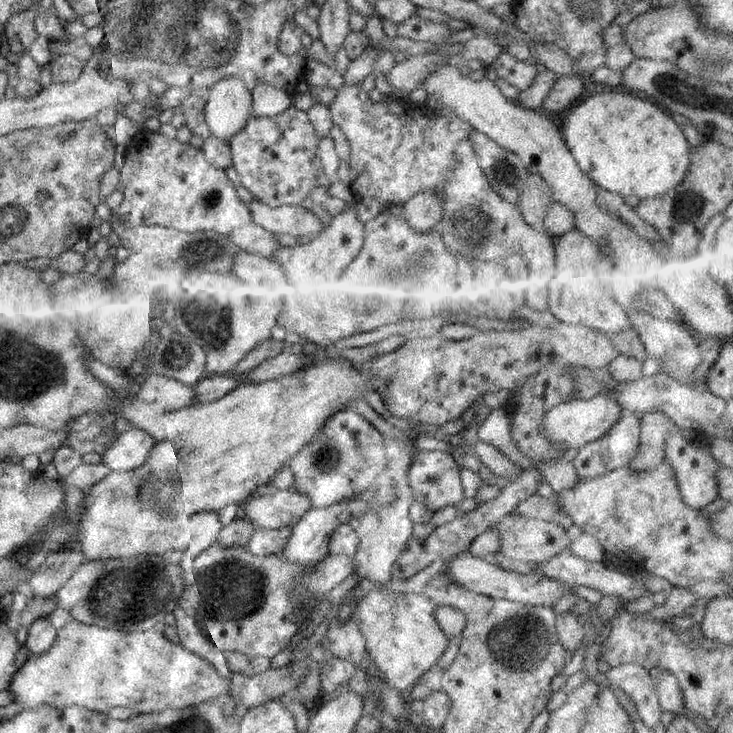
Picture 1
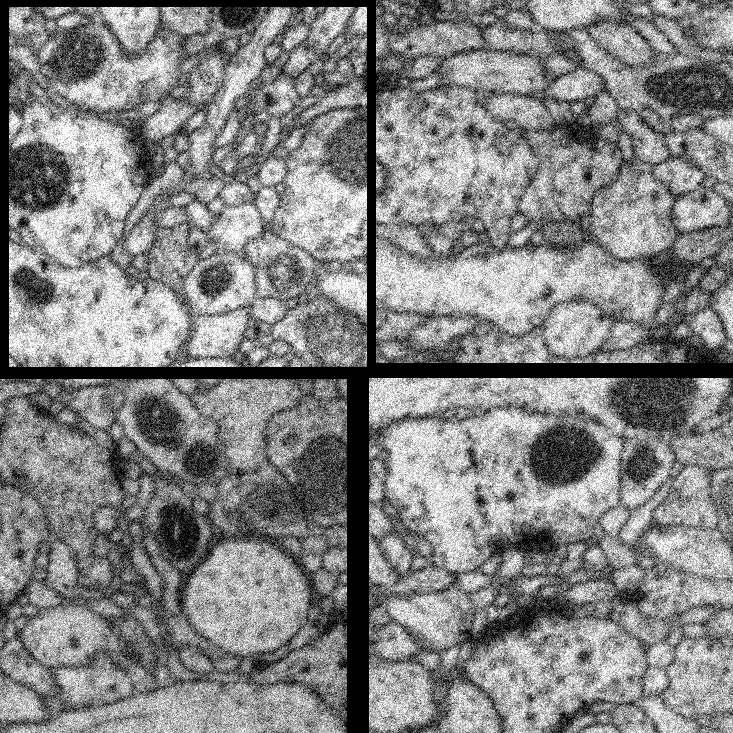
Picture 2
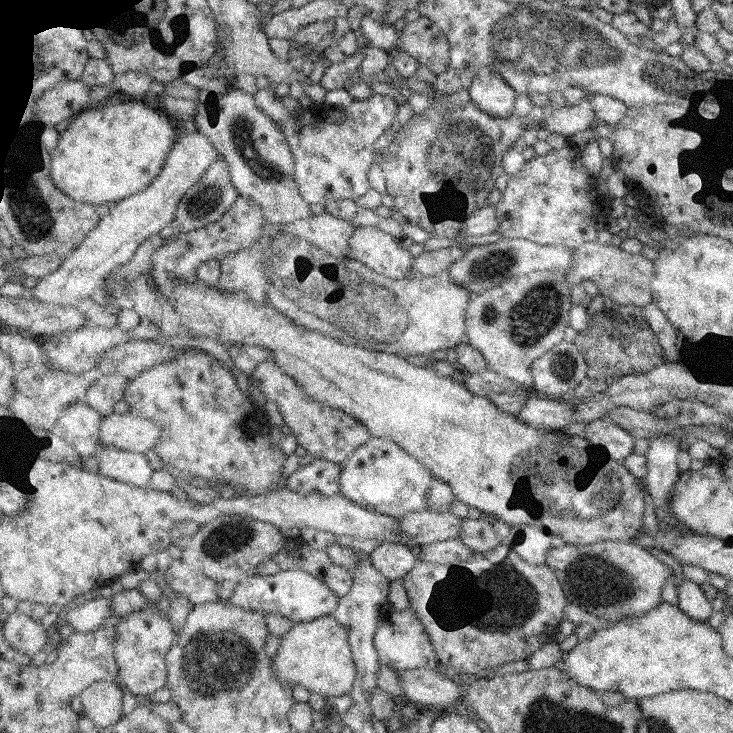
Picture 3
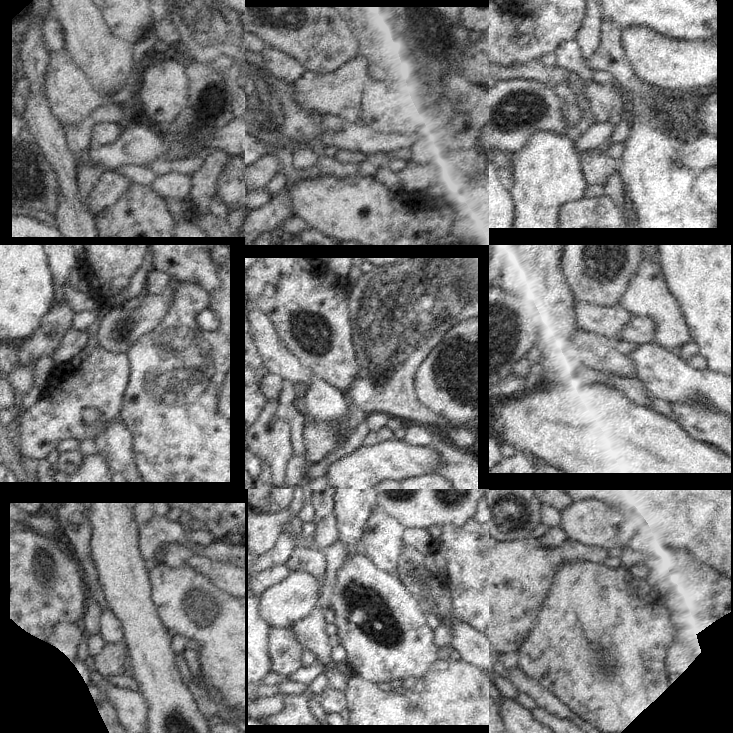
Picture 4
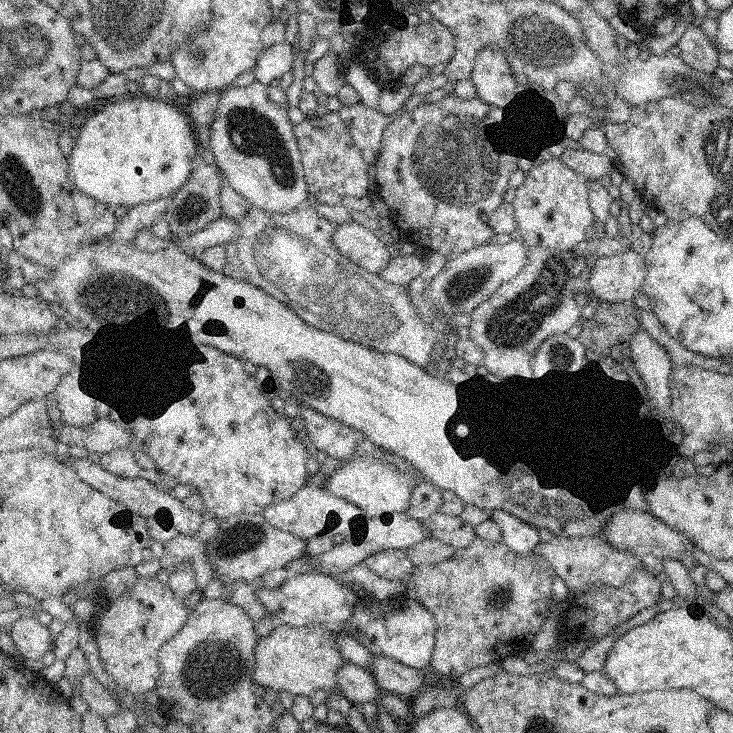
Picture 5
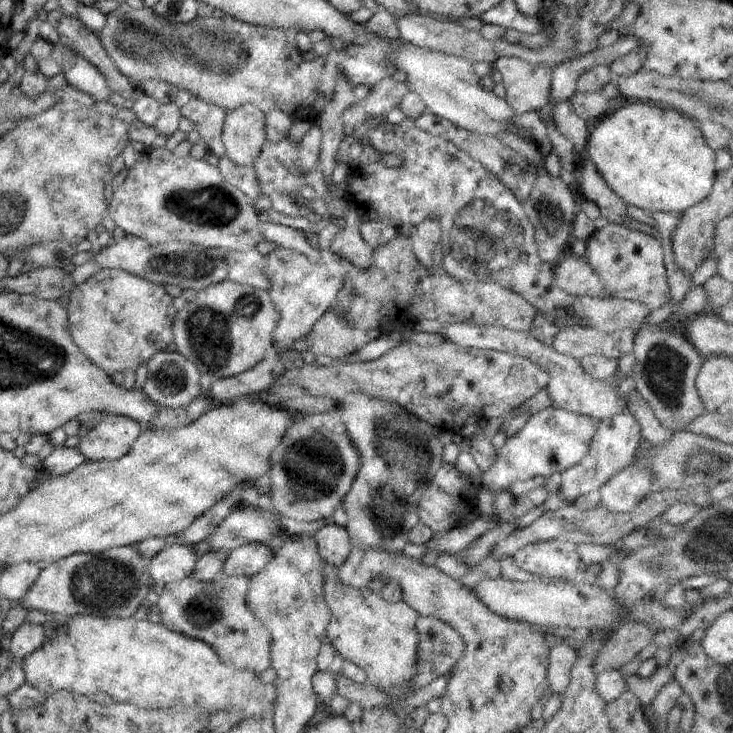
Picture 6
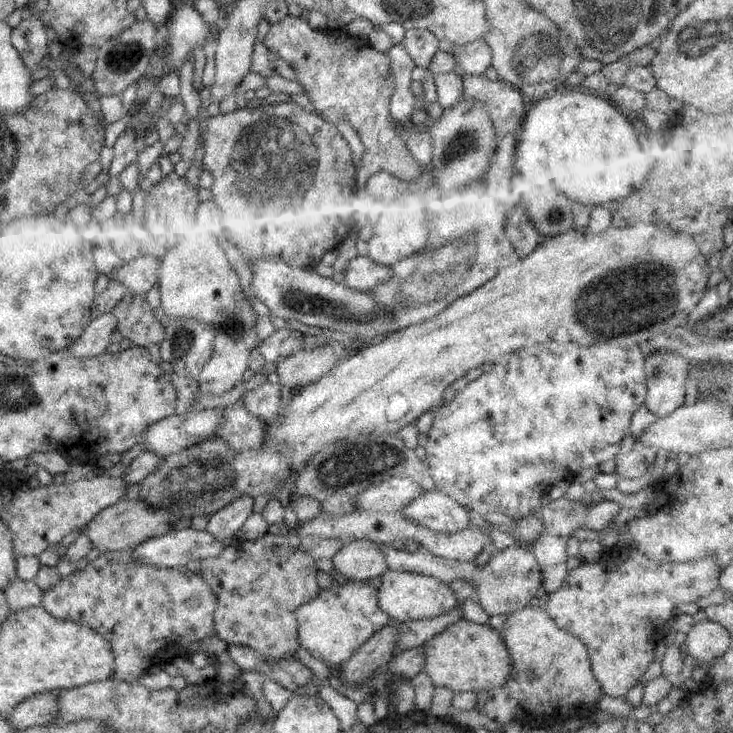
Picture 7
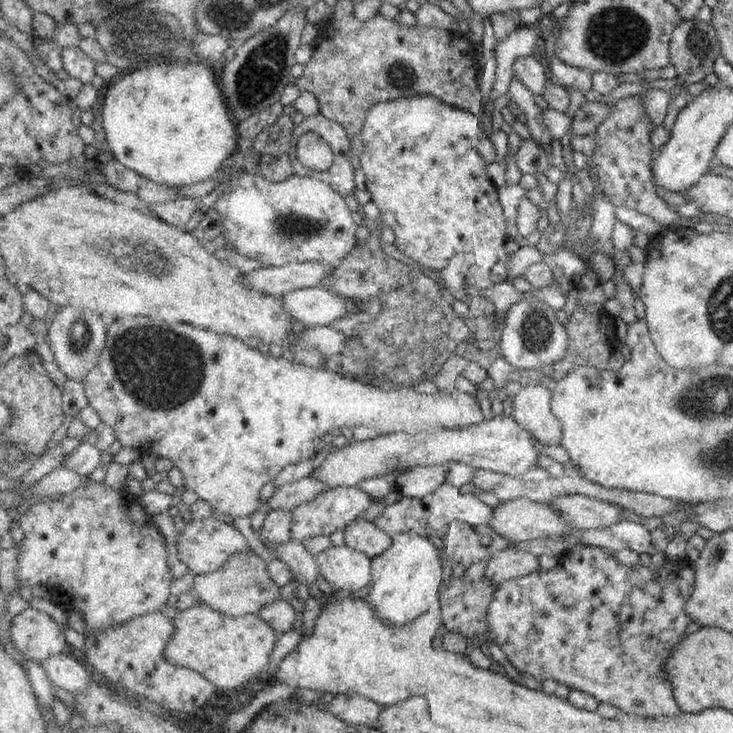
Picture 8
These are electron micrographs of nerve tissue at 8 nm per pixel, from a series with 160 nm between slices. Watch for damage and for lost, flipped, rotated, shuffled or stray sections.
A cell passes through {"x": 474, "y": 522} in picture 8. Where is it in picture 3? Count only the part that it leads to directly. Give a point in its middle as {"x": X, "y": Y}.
{"x": 530, "y": 545}

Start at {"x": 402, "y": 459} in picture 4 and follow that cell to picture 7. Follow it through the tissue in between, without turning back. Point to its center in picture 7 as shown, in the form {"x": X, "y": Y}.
{"x": 396, "y": 238}

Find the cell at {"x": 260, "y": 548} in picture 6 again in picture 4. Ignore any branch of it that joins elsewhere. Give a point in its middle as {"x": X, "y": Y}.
{"x": 609, "y": 320}

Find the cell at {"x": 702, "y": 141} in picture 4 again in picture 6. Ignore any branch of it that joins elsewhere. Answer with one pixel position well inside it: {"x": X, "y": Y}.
{"x": 288, "y": 596}

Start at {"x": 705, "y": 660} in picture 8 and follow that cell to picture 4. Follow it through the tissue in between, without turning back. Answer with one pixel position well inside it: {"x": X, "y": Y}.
{"x": 710, "y": 268}

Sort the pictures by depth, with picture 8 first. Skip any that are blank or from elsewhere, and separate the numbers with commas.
8, 2, 7, 5, 3, 1, 6, 4

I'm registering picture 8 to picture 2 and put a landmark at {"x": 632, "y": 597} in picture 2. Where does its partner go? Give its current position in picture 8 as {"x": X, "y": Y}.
{"x": 48, "y": 478}

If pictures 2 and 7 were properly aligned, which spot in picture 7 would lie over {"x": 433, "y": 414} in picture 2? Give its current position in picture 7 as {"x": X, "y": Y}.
{"x": 446, "y": 380}

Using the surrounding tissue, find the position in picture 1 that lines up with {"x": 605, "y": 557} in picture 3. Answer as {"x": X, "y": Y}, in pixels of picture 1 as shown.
{"x": 138, "y": 569}

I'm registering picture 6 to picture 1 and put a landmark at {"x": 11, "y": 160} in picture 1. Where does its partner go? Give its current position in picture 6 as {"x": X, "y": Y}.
{"x": 17, "y": 147}

